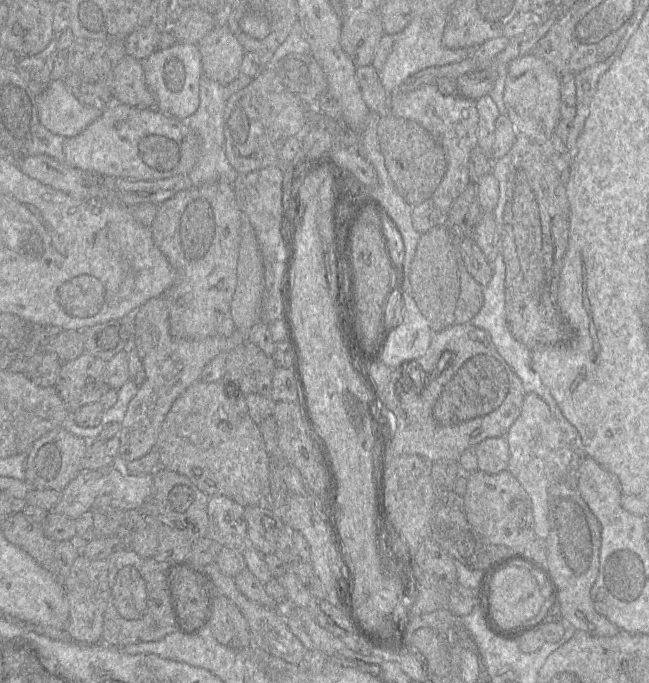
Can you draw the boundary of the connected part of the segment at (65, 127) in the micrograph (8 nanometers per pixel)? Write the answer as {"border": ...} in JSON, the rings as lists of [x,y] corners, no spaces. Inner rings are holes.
{"border":[[[62,79],[53,80],[36,98],[40,123],[50,132],[65,138],[86,129],[103,112],[104,107],[86,106],[79,102]]]}

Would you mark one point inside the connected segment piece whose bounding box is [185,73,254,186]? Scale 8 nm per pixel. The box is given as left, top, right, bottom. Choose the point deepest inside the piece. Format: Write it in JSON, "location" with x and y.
{"location":[212,165]}

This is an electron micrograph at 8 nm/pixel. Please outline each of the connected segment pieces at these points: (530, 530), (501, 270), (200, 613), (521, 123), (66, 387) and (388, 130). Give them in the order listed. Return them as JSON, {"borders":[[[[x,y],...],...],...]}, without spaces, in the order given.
{"borders":[[[[508,469],[499,473],[476,470],[468,475],[463,511],[473,529],[486,541],[513,550],[528,549],[536,538],[530,495]]],[[[499,251],[494,263],[492,264],[493,276],[489,284],[484,288],[484,300],[480,311],[475,315],[470,323],[487,331],[498,351],[507,364],[513,369],[517,376],[521,379],[523,388],[526,393],[536,393],[539,395],[549,406],[552,414],[558,421],[562,430],[566,433],[570,444],[574,448],[574,459],[576,458],[576,449],[582,449],[580,446],[580,437],[577,429],[573,426],[564,416],[562,410],[558,406],[556,400],[553,398],[548,388],[543,384],[539,375],[532,369],[531,366],[531,350],[519,342],[511,333],[505,310],[505,278],[506,278],[506,265],[504,263],[504,256]]],[[[183,565],[165,569],[165,576],[172,594],[174,613],[178,614],[185,629],[196,628],[203,619],[206,604],[202,576]]],[[[532,53],[525,54],[509,63],[503,98],[507,116],[517,134],[524,134],[546,147],[562,119],[560,75],[544,59]]],[[[88,353],[63,362],[55,388],[69,413],[75,413],[84,405],[99,403],[109,390],[106,363]]],[[[388,112],[378,124],[378,142],[389,175],[404,200],[414,207],[432,199],[448,168],[446,154],[437,140],[418,123]]]]}

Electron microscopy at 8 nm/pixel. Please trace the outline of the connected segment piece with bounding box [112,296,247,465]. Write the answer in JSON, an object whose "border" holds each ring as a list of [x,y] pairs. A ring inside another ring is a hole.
{"border":[[[163,296],[149,299],[136,309],[134,336],[130,345],[136,348],[145,370],[145,380],[128,404],[119,431],[118,457],[112,465],[136,461],[155,447],[161,426],[174,401],[194,382],[201,380],[204,367],[220,353],[228,353],[246,341],[246,333],[235,331],[230,337],[212,335],[201,339],[175,338],[170,332],[169,306]]]}

